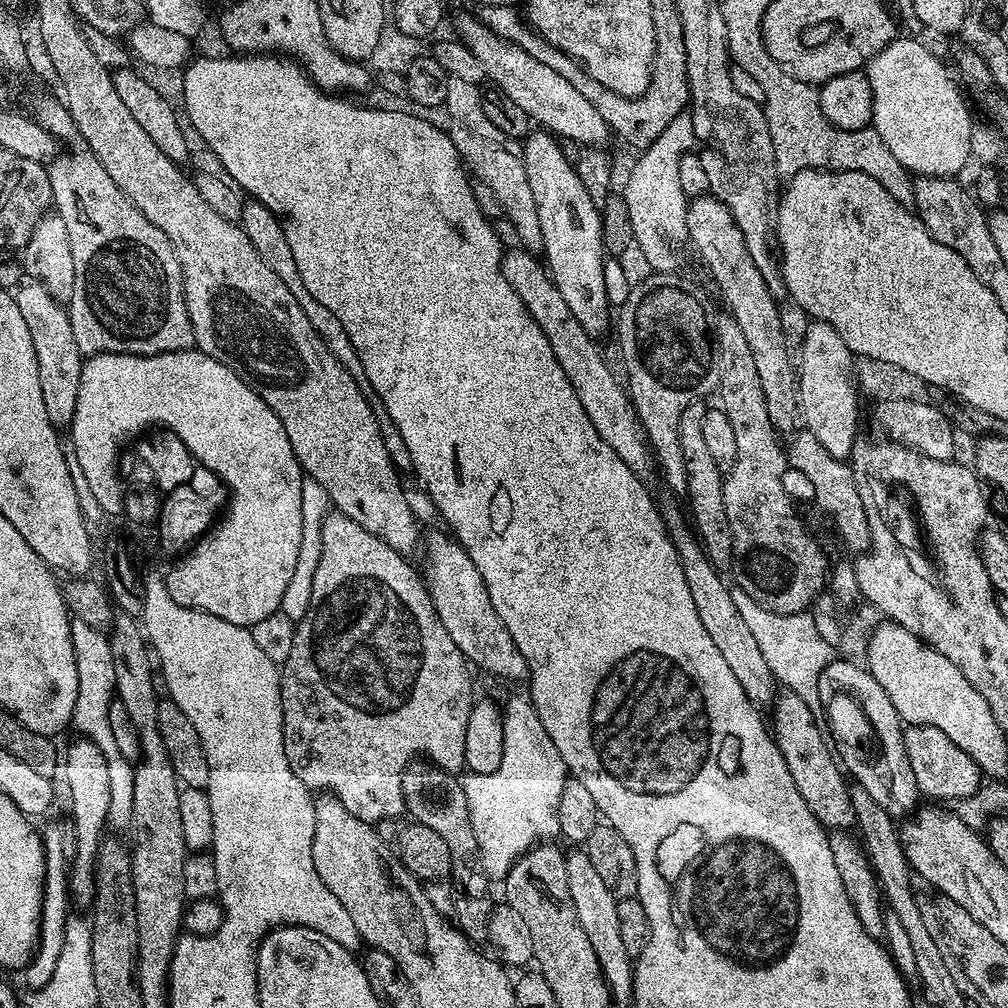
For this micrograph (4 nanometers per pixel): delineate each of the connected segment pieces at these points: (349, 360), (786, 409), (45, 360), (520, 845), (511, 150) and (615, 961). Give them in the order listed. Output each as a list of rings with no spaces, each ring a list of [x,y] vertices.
[[[252,198],[245,203],[238,223],[250,238],[250,242],[254,242],[254,250],[258,250],[258,254],[262,254],[262,262],[266,262],[266,266],[270,266],[270,270],[274,270],[274,274],[278,274],[278,278],[282,278],[282,282],[286,282],[286,290],[290,290],[290,294],[294,294],[294,298],[298,298],[298,306],[302,306],[302,310],[306,310],[314,330],[318,330],[322,342],[326,342],[326,346],[332,351],[334,358],[338,358],[338,362],[342,362],[342,366],[346,366],[346,370],[350,370],[350,374],[358,382],[360,388],[367,389],[366,370],[362,366],[362,358],[358,358],[358,350],[354,350],[354,342],[350,342],[350,334],[346,334],[342,322],[338,318],[334,318],[334,314],[330,314],[330,310],[326,310],[326,306],[322,306],[322,302],[318,302],[318,298],[314,298],[314,294],[310,294],[310,290],[306,290],[306,286],[302,282],[302,274],[298,274],[298,262],[294,262],[294,253],[290,251],[290,241],[286,238],[286,230],[282,230],[278,217],[265,204]]]
[[[711,194],[695,197],[689,203],[686,214],[688,223],[687,239],[692,240],[698,255],[704,259],[710,275],[716,279],[720,287],[720,296],[724,299],[727,311],[738,322],[746,343],[750,346],[750,354],[754,354],[754,367],[758,370],[758,378],[762,378],[762,390],[766,394],[766,410],[770,413],[770,422],[776,428],[777,433],[785,434],[795,424],[802,420],[800,407],[800,382],[798,368],[794,363],[794,352],[788,349],[788,336],[784,333],[784,320],[780,317],[778,297],[770,292],[770,286],[766,284],[766,278],[762,278],[761,271],[754,264],[754,258],[750,258],[750,250],[746,250],[746,238],[742,236],[742,230],[738,228],[738,222],[734,220],[734,214],[722,203],[718,197]]]
[[[24,282],[15,289],[16,305],[22,318],[26,318],[26,326],[30,326],[30,338],[34,342],[34,354],[38,354],[38,379],[42,381],[42,399],[46,405],[46,414],[50,414],[50,422],[58,430],[69,427],[74,418],[74,410],[78,406],[78,386],[82,378],[85,357],[80,355],[78,342],[74,342],[74,330],[70,327],[68,309],[61,301],[56,300],[39,282]]]
[[[527,695],[512,696],[502,704],[502,746],[502,762],[498,770],[494,770],[494,774],[474,772],[465,775],[462,780],[466,790],[466,802],[470,806],[474,838],[478,838],[482,870],[492,882],[503,881],[522,854],[526,854],[541,842],[548,842],[560,836],[558,802],[562,799],[564,783],[570,779],[568,767],[562,762],[562,754],[558,754],[558,746],[554,746],[550,734],[546,734],[546,726],[542,718],[538,718],[538,710]]]
[[[448,77],[446,102],[442,112],[443,115],[448,115],[447,139],[454,142],[461,161],[470,169],[471,175],[490,186],[490,190],[494,190],[503,215],[518,230],[520,247],[525,252],[543,253],[542,226],[538,222],[538,206],[534,206],[530,178],[526,178],[526,162],[521,141],[515,136],[502,134],[502,130],[498,130],[498,126],[494,126],[494,122],[486,118],[481,89],[462,78]]]
[[[572,850],[566,855],[566,879],[570,882],[570,898],[574,898],[574,910],[578,910],[578,922],[582,922],[582,930],[586,930],[586,938],[590,938],[590,946],[594,946],[594,954],[598,954],[600,969],[613,1001],[617,1005],[631,1005],[632,987],[634,986],[634,958],[626,950],[626,942],[622,938],[622,926],[618,922],[618,897],[602,882],[598,869],[593,866],[587,851]]]

